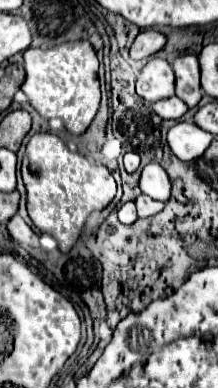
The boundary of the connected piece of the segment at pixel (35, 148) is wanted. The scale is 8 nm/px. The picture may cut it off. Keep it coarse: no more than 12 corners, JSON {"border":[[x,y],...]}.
{"border":[[54,133],[26,145],[32,223],[68,253],[116,195]]}

